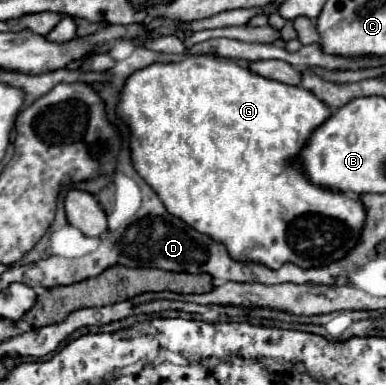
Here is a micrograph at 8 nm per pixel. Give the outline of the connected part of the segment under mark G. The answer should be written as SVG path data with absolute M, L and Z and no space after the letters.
M198 54L198 56L186 56L178 62L156 62L146 68L136 70L126 78L124 88L118 94L118 106L116 106L118 118L126 122L130 128L130 154L132 154L132 164L136 172L154 188L154 192L160 196L164 202L166 210L192 228L196 228L202 234L212 236L216 242L226 244L230 256L234 260L242 262L262 262L268 268L280 268L284 262L294 262L302 268L312 268L312 266L324 266L334 260L340 260L346 256L346 252L354 246L354 242L360 238L364 220L366 220L366 208L356 196L342 194L342 192L332 192L320 186L314 186L308 182L304 176L302 168L294 162L296 154L300 154L302 146L306 144L306 138L310 138L310 130L314 126L320 126L328 116L330 110L320 102L310 90L304 90L302 86L288 86L278 80L270 80L264 76L254 74L246 64L232 62L232 60L220 60L216 54Z

